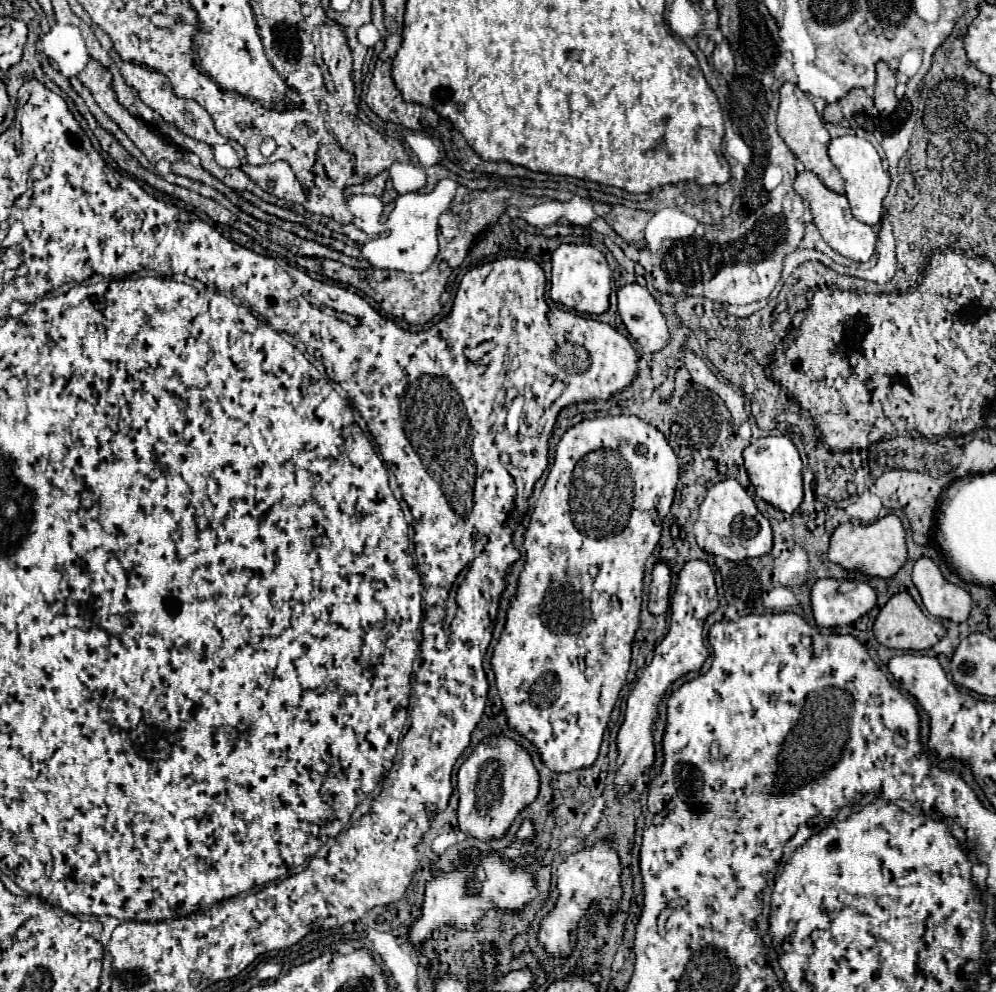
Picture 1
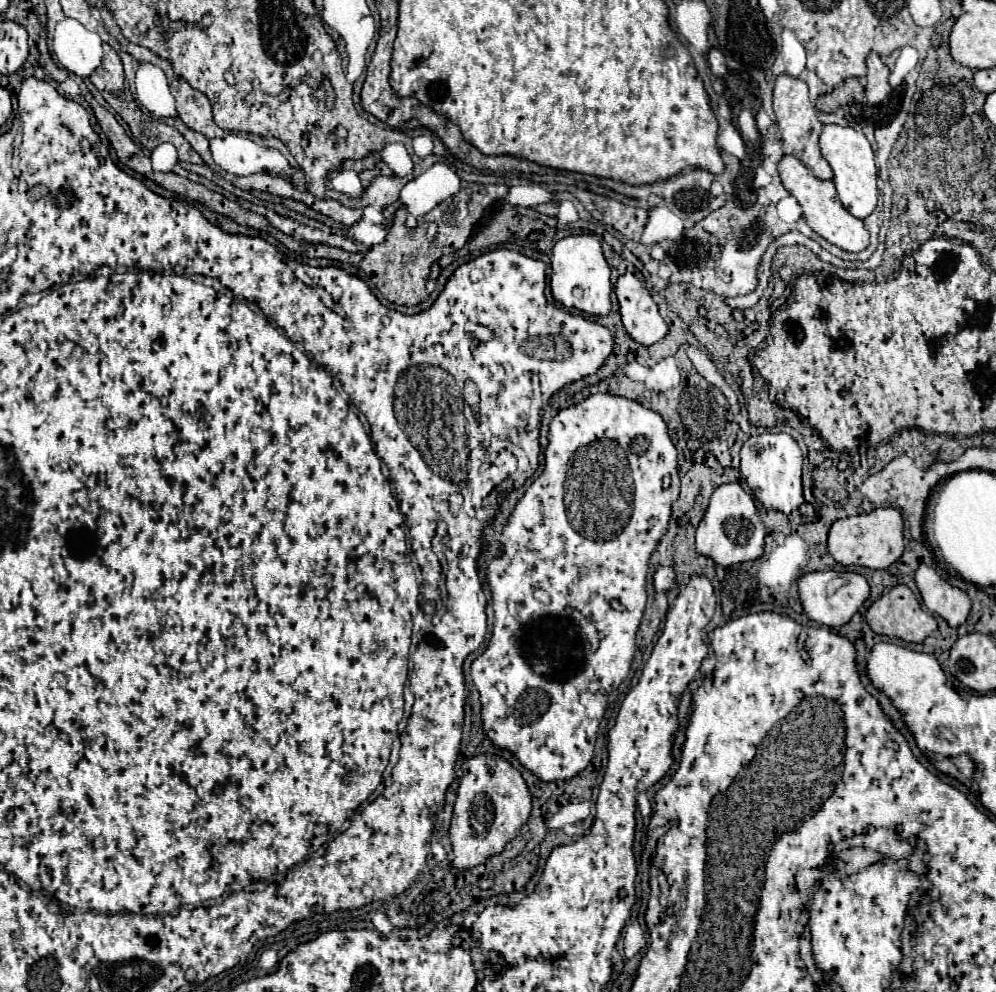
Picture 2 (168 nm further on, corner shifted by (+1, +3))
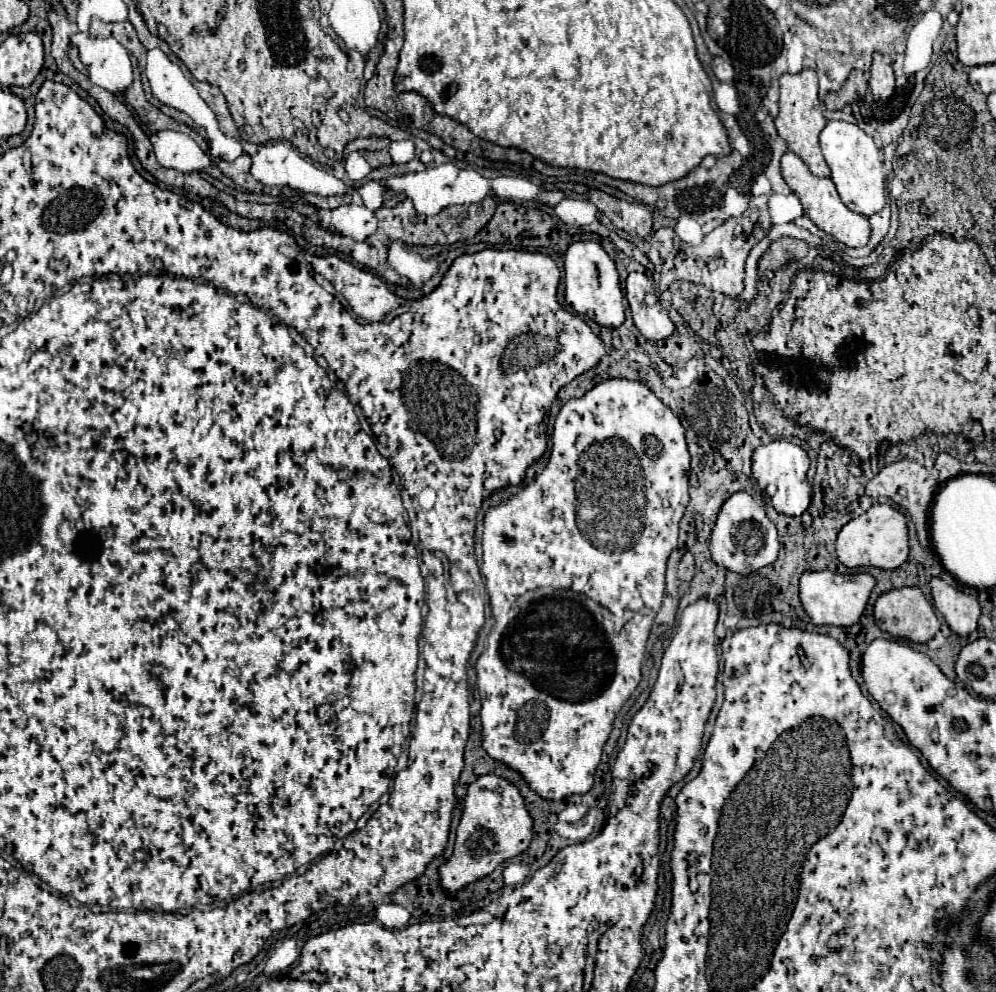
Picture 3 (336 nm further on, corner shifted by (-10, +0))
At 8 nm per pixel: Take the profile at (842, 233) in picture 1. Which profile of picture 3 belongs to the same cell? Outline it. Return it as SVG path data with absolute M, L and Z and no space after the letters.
M786 151L782 155L782 177L788 183L788 187L792 189L792 193L798 195L798 199L802 201L804 215L808 219L812 219L822 231L826 231L828 235L832 235L834 239L838 239L840 243L844 243L848 247L864 247L868 243L870 233L872 233L868 217L850 211L842 203L842 199L840 199L840 195L838 195L832 179L828 179L828 177L820 179L820 177L812 175L810 169L806 167L806 163L798 155L794 155L792 151Z

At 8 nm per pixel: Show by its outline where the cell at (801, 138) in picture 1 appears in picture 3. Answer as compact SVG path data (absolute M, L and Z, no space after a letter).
M804 69L796 75L792 73L784 73L780 77L780 113L774 119L776 129L780 133L780 137L788 143L788 149L792 153L796 153L798 157L804 159L804 163L808 165L808 169L816 175L816 177L830 177L830 167L824 161L824 155L820 151L820 143L818 143L818 135L820 131L826 127L826 119L822 115L820 109L820 101L818 101L818 75L812 69Z

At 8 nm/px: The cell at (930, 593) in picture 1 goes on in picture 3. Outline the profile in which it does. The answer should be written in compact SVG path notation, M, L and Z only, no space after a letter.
M934 577L930 581L930 587L932 587L932 601L936 611L942 613L942 617L946 619L946 623L956 635L968 637L972 631L976 631L980 617L980 605L976 597L956 587L950 587L940 577Z

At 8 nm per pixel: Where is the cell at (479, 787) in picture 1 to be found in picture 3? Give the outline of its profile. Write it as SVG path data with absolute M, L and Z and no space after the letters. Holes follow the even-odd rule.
M492 773L478 777L466 793L464 799L464 813L456 829L456 847L454 855L440 867L440 881L442 887L448 891L458 891L486 875L490 875L498 865L506 859L520 855L532 839L532 825L534 819L520 795L518 787L502 777ZM494 787L502 787L502 795L494 795Z

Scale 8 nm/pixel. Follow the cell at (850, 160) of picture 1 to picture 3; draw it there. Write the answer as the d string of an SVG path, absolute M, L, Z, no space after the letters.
M828 121L828 125L820 133L820 147L828 167L832 169L830 179L834 181L842 203L850 211L866 217L878 213L886 203L886 177L880 149L876 147L874 139L866 135L858 125L846 121Z

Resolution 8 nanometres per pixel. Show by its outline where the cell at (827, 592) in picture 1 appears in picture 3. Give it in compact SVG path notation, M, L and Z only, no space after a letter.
M806 571L800 577L800 601L814 625L838 625L850 627L858 623L860 615L868 605L868 597L876 581L870 573L840 575L834 571Z

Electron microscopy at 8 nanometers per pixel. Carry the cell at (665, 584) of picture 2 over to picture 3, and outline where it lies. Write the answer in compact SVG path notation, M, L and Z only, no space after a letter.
M684 553L680 567L678 567L678 579L680 581L690 581L694 575L694 557L692 553Z

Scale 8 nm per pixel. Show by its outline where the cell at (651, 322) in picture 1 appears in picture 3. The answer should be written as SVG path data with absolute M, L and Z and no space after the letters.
M630 273L626 279L626 299L632 309L634 325L648 341L664 341L674 333L668 311L660 305L654 281L644 273Z

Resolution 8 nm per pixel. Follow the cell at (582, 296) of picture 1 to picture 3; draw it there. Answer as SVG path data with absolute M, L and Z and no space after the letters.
M598 241L572 243L564 255L564 299L582 317L588 317L604 327L624 323L624 295L618 281L614 261Z

